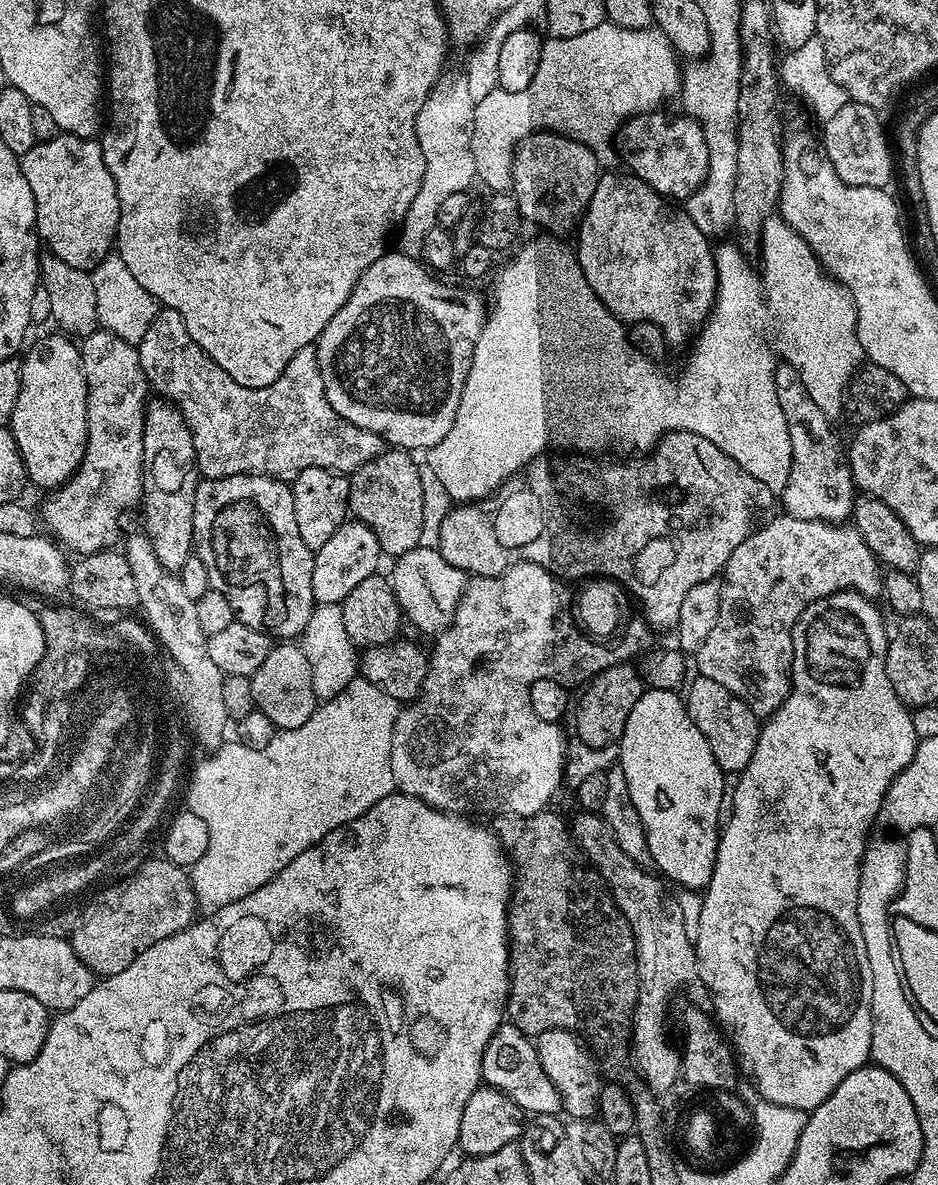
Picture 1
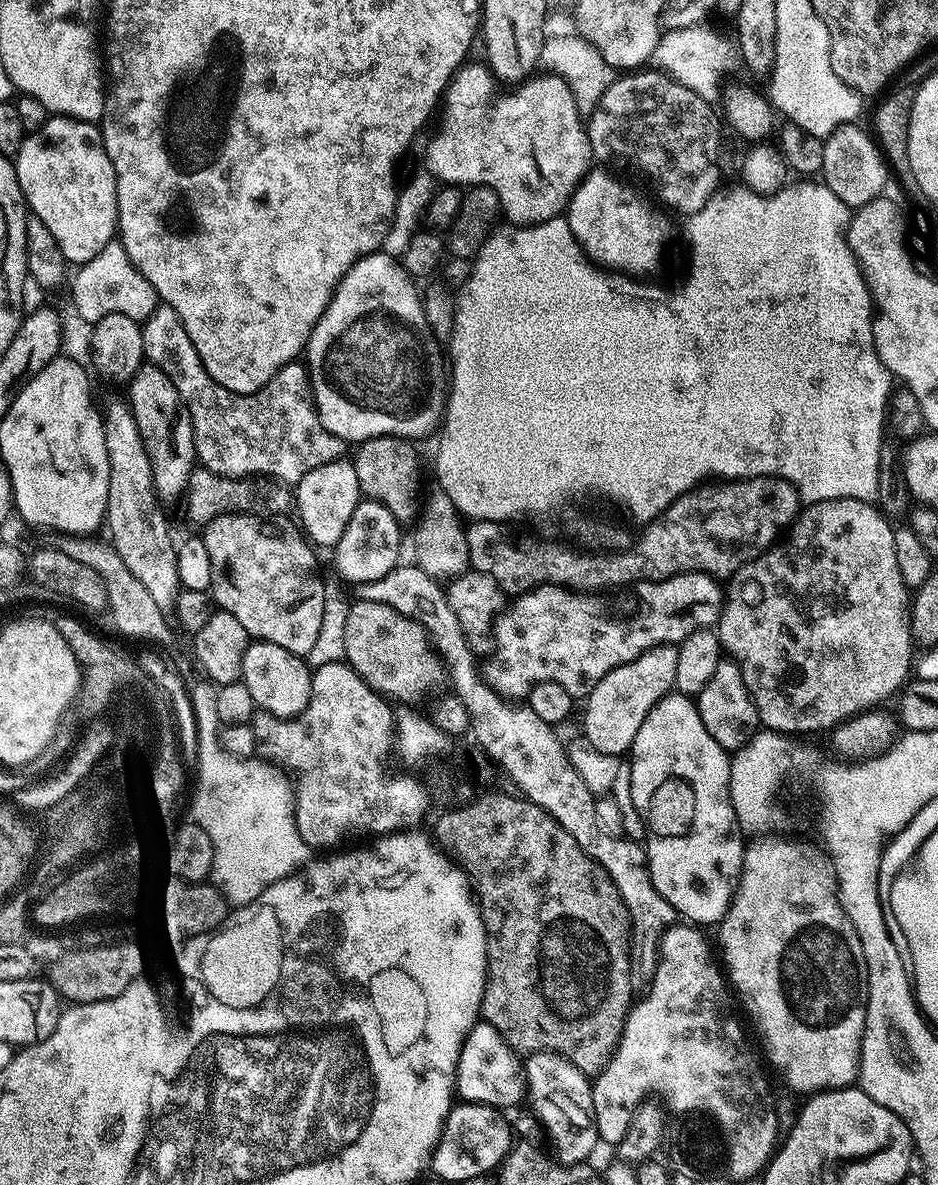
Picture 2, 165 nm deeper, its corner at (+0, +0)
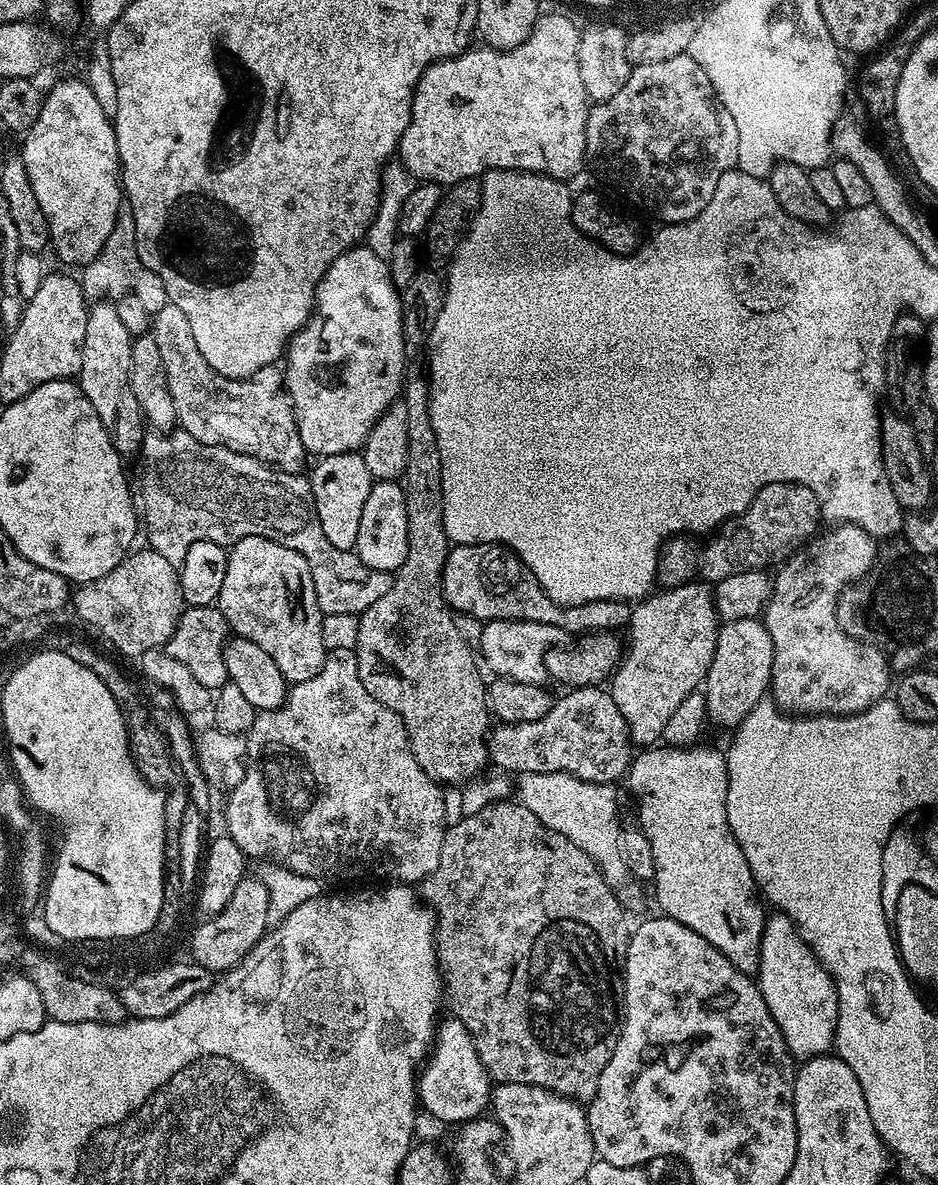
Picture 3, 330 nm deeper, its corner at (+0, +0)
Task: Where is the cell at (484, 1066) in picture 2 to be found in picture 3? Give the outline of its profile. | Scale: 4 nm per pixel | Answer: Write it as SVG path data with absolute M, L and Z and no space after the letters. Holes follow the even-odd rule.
M447 1019L439 1021L430 1055L418 1073L416 1095L419 1107L423 1111L425 1108L434 1119L459 1126L477 1119L483 1113L480 1111L489 1107L494 1084L482 1058L478 1058L478 1050L466 1026L458 1019Z

